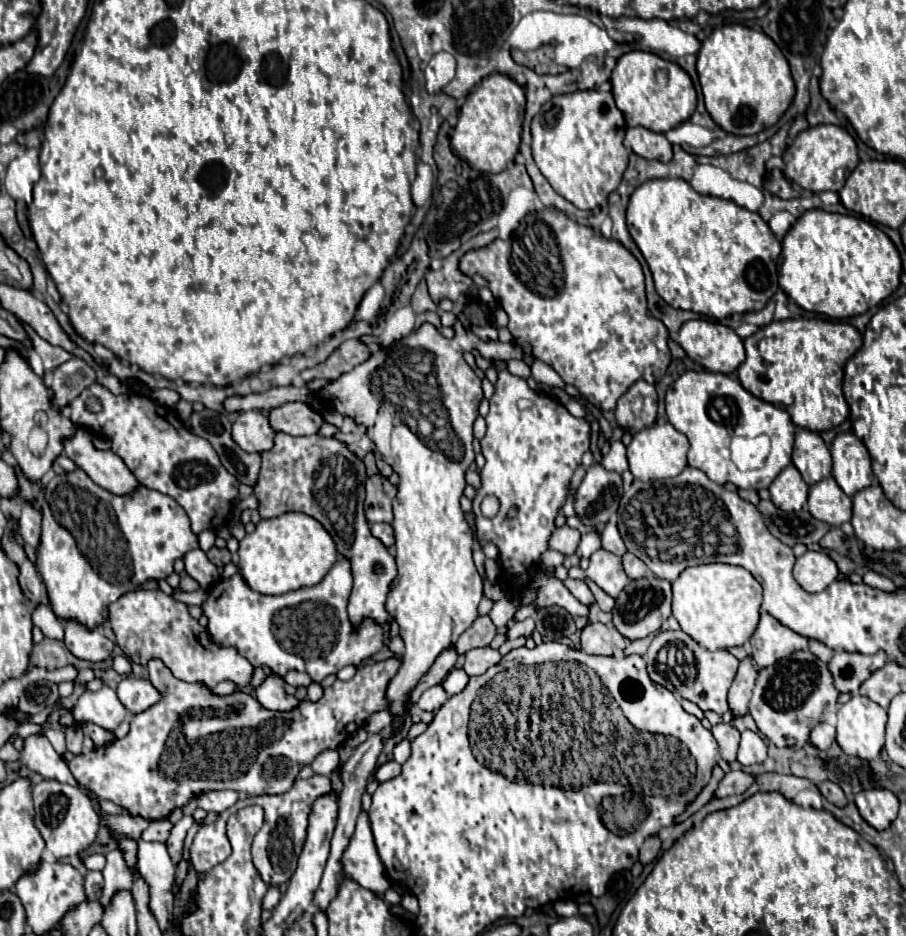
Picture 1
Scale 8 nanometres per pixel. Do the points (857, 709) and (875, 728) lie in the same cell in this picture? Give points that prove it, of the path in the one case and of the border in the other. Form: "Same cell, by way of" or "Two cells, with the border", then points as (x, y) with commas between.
Same cell, by way of (870, 729)

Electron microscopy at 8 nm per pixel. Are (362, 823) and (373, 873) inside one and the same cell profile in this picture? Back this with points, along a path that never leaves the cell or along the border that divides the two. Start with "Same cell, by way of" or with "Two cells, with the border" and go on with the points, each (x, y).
Same cell, by way of (368, 848)

